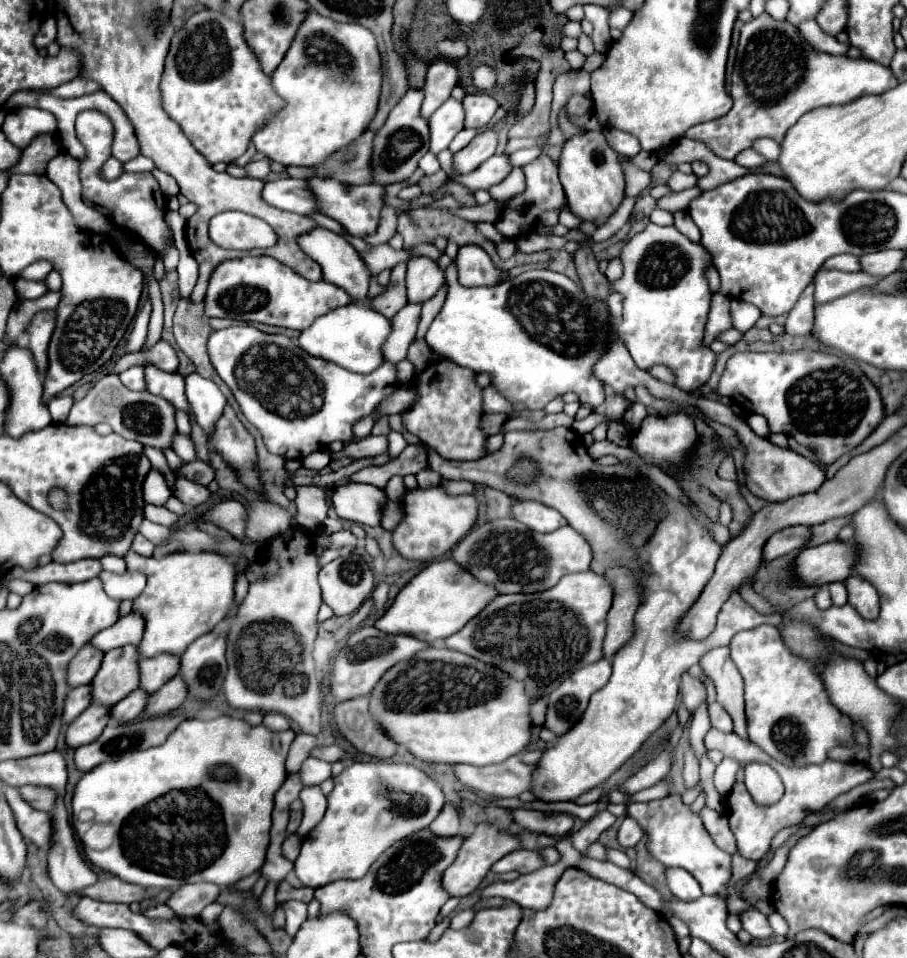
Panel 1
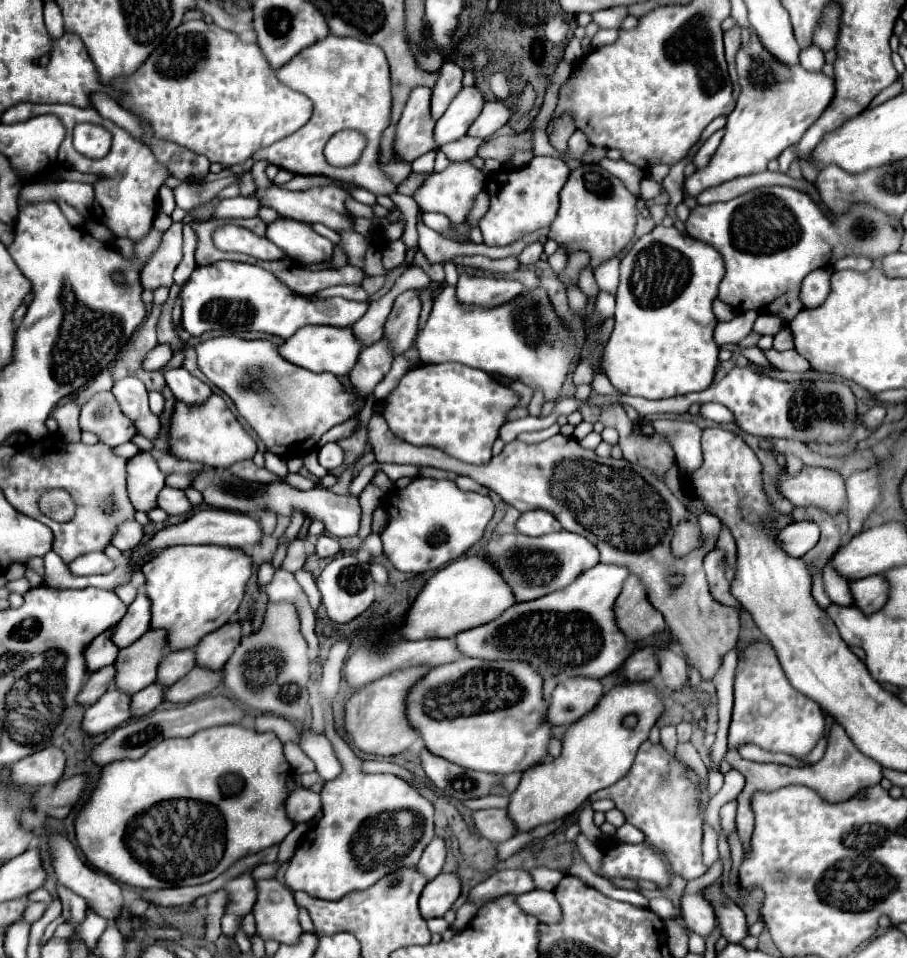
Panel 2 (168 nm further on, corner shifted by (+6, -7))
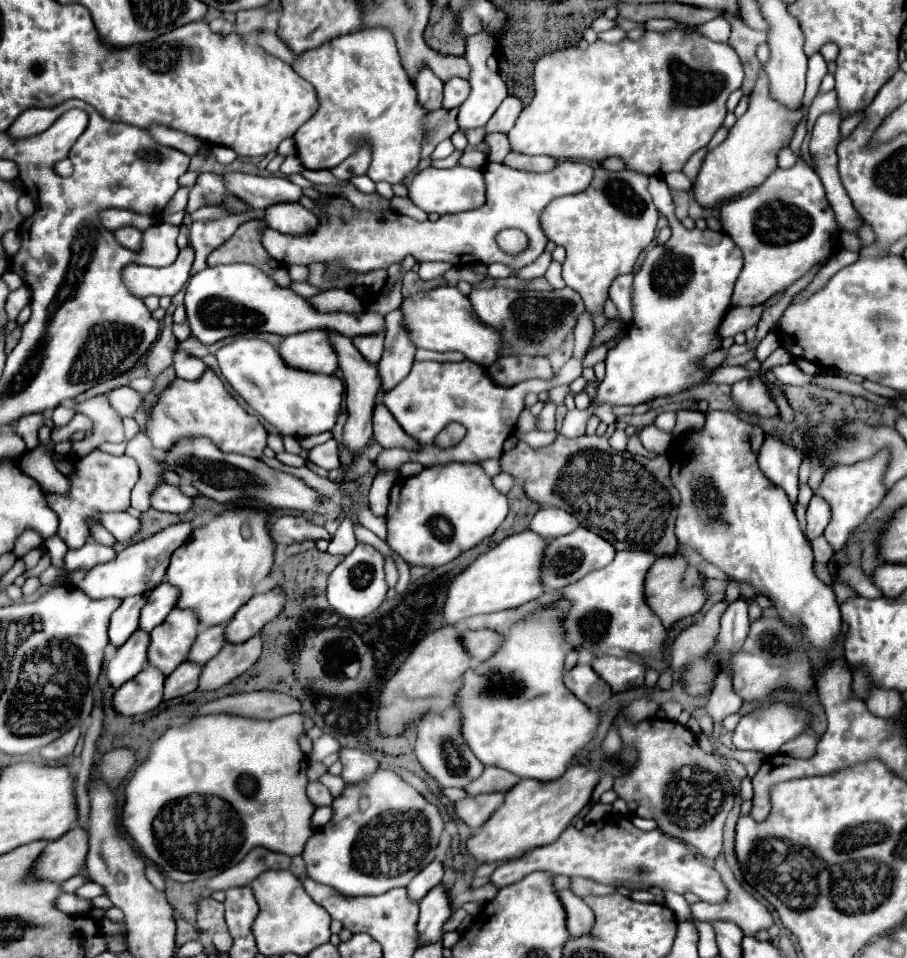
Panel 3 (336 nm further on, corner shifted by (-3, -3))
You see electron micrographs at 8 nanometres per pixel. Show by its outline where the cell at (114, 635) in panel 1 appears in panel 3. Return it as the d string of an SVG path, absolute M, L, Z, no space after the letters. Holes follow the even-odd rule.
M162 581L158 587L154 587L142 609L140 629L152 631L156 625L160 625L166 619L166 615L176 607L178 595L178 589L172 587L168 581Z

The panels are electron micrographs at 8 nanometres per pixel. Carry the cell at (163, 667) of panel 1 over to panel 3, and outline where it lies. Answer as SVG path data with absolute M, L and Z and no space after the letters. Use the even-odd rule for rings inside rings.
M220 625L220 627L206 627L198 633L198 639L196 643L192 645L190 649L190 655L188 655L188 661L194 661L194 663L208 663L208 659L212 659L220 649L222 645L226 643L226 637L224 637L224 629L226 625Z

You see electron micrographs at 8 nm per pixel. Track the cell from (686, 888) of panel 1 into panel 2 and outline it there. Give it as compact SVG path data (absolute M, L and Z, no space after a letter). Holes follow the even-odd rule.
M701 891L693 895L681 895L679 899L681 917L685 919L687 927L701 937L707 937L715 929L715 915L711 903L701 895Z

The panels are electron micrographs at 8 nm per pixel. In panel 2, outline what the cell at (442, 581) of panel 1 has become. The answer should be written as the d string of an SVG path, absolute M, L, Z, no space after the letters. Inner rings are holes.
M477 555L461 557L439 569L435 575L427 579L421 593L415 597L407 611L405 623L397 629L403 639L453 639L457 633L467 631L471 627L483 625L495 617L499 617L507 607L515 603L511 589L483 559Z

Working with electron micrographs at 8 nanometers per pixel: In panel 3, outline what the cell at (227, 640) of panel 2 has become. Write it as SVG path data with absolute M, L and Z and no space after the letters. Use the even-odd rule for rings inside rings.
M280 587L254 595L244 607L240 607L240 611L236 611L234 619L226 625L226 641L242 643L258 635L266 623L278 617L282 607L284 591Z

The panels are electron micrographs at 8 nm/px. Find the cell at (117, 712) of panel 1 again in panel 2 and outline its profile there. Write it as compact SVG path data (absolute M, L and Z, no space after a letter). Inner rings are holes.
M153 683L153 685L141 689L139 693L133 695L131 715L133 717L143 717L143 715L151 713L161 701L163 701L163 687L159 687L159 683Z

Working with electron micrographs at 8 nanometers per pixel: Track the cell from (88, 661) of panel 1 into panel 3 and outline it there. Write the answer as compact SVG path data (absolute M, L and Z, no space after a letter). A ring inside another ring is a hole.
M148 591L142 595L134 595L134 597L124 597L120 607L112 613L108 635L116 647L120 647L138 629L140 611L142 611L146 599L148 599Z

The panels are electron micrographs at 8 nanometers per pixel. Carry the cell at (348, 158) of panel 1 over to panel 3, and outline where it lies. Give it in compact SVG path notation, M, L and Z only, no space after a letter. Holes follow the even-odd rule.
M440 109L440 111L430 111L426 117L426 133L424 133L424 143L422 143L422 157L430 157L434 147L444 141L450 139L450 135L454 131L458 131L458 123L456 123L456 115L458 109Z

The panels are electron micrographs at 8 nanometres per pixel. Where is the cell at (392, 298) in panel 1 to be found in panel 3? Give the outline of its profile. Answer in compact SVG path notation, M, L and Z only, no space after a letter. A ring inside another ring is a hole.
M384 335L360 337L360 339L352 339L352 343L368 363L378 363L380 361L382 347L384 347Z

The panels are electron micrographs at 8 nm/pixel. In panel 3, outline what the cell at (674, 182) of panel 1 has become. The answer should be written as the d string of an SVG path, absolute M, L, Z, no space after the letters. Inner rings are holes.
M760 73L750 93L748 111L734 123L728 137L716 149L708 151L708 155L704 157L704 163L692 187L694 199L698 201L698 205L704 209L710 209L720 205L724 199L732 199L736 195L750 191L752 187L762 185L764 179L770 175L772 167L776 167L778 151L790 143L790 137L796 125L800 123L802 115L804 115L802 109L792 111L792 115L788 115L784 107L780 107L778 103L772 103L772 99L768 99L768 77Z

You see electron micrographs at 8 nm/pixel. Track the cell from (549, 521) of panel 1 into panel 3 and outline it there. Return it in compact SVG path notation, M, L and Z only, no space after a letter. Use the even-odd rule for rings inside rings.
M542 507L530 521L530 529L536 531L538 535L544 535L544 539L556 539L560 535L568 535L576 527L578 527L576 517L558 507Z

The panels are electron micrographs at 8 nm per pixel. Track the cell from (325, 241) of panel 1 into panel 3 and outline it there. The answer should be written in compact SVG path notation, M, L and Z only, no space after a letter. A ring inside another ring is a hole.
M276 203L264 211L264 221L280 233L304 233L318 227L318 219L312 211L300 203Z

